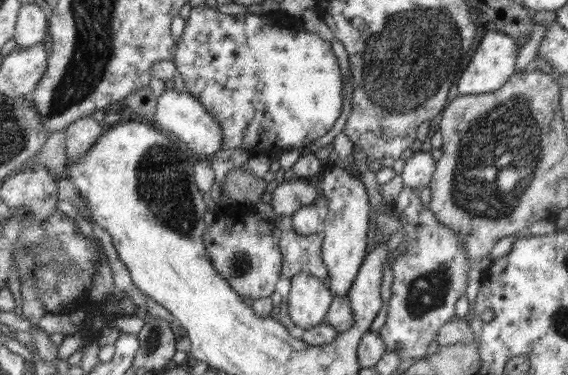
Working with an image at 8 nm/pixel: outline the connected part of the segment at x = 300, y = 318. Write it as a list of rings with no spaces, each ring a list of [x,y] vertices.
[[[298,274],[290,282],[288,314],[300,328],[309,329],[324,322],[333,292],[320,280],[308,274]]]

